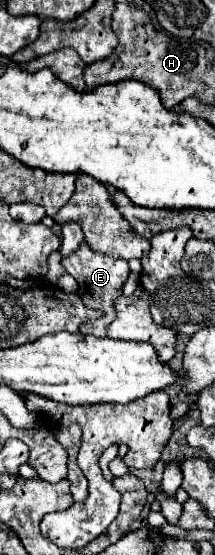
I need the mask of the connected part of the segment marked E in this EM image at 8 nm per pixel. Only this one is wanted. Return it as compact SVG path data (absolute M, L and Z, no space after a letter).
M82 243L80 249L78 249L74 255L62 259L62 265L64 265L64 269L78 281L78 285L80 285L78 291L80 291L80 295L82 295L82 303L84 303L84 305L94 305L96 309L106 311L104 317L100 317L100 319L96 319L96 321L84 323L84 325L80 327L80 333L88 333L88 335L96 335L96 337L106 337L108 323L116 317L114 301L122 295L122 285L124 285L126 277L130 275L128 263L122 261L122 259L112 259L112 257L108 257L108 255L100 255L100 253L92 251L86 243Z

